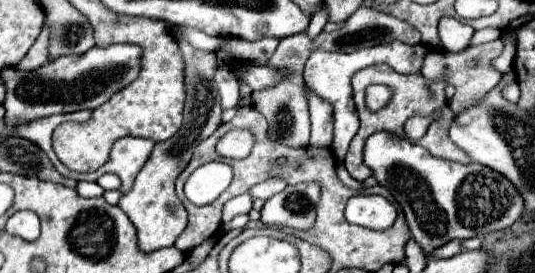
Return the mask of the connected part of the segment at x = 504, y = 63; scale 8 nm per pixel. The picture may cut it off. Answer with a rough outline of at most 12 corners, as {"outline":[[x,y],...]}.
{"outline":[[504,42],[504,52],[492,66],[504,74],[510,72],[516,48]]}

